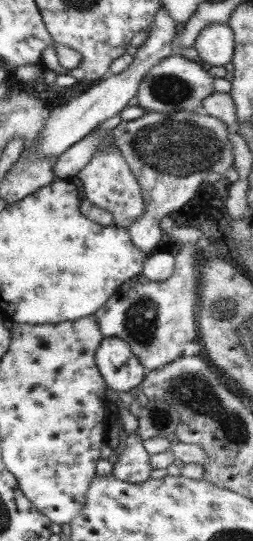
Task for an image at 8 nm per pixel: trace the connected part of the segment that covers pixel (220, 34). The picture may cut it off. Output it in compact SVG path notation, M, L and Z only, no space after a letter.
M217 21L202 27L192 49L196 50L200 64L224 66L232 60L234 43L232 29L226 23Z

